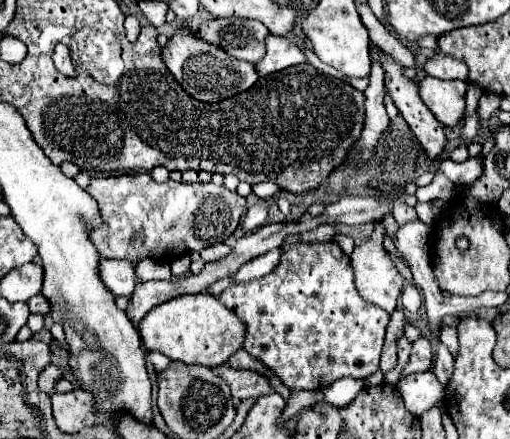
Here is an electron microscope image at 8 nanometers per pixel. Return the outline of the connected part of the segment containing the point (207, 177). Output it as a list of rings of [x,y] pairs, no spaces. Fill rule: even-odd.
[[[187,170],[187,172],[171,172],[169,174],[171,180],[177,180],[177,182],[211,182],[211,174],[209,172],[193,172],[193,170]]]

